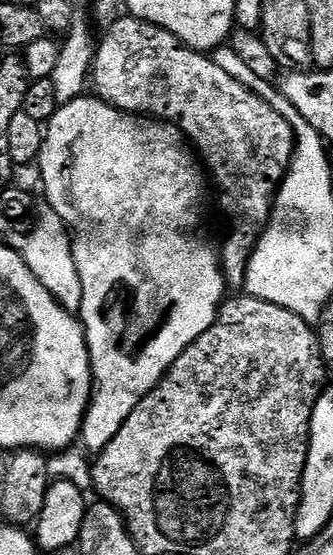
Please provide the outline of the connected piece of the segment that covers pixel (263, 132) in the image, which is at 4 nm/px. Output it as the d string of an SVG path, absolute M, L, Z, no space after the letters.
M120 16L113 25L106 27L104 34L107 35L98 39L93 55L93 90L95 86L94 93L97 97L124 114L138 114L171 123L183 133L184 139L196 151L211 150L215 146L215 154L208 156L205 170L210 181L212 178L219 189L219 206L227 217L228 228L231 229L223 250L221 246L223 277L230 285L232 282L233 285L242 287L247 277L247 261L251 258L263 227L269 221L277 187L295 154L297 135L269 103L259 99L260 95L256 91L242 86L237 79L229 76L229 72L217 68L214 57L198 50L190 50L178 38L152 22Z

